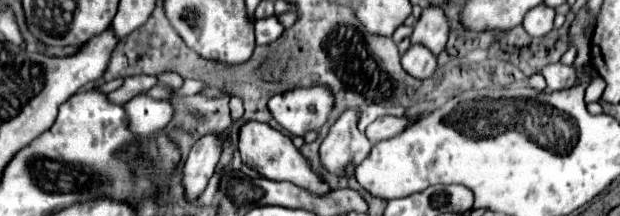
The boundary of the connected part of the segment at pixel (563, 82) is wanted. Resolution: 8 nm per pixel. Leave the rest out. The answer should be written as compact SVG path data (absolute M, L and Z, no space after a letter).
M554 63L554 65L546 65L542 71L546 83L548 83L548 91L562 91L574 85L576 81L576 71L574 67L562 65L562 63Z

